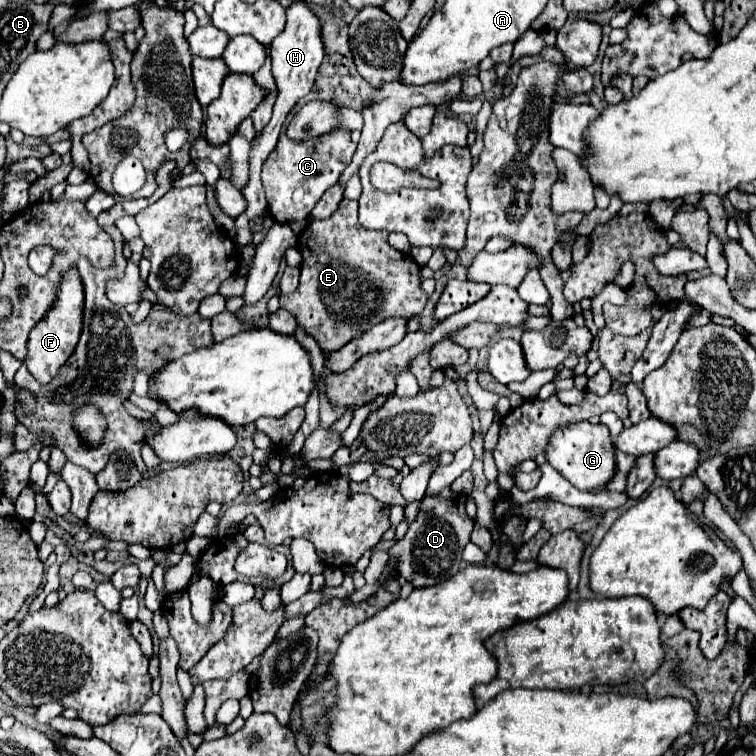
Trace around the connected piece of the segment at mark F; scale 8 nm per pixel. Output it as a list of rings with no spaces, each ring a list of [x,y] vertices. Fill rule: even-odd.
[[[70,267],[68,271],[64,271],[64,275],[60,279],[58,295],[56,295],[50,311],[44,315],[42,321],[38,321],[34,325],[34,329],[30,331],[30,337],[28,337],[28,357],[26,357],[24,365],[40,383],[50,383],[54,379],[54,375],[60,371],[60,367],[64,365],[64,361],[68,359],[68,355],[72,355],[72,351],[80,339],[80,331],[82,331],[82,309],[84,309],[82,279],[78,275],[78,269]]]

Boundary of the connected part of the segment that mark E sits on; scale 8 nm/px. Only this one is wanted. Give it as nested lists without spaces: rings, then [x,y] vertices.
[[[342,199],[340,207],[328,219],[310,221],[308,227],[298,235],[298,251],[302,253],[300,285],[294,293],[280,295],[280,305],[296,317],[298,325],[318,341],[324,353],[344,347],[348,341],[360,337],[364,331],[384,319],[402,317],[410,321],[426,305],[428,295],[420,287],[422,267],[408,253],[402,253],[388,243],[388,231],[370,231],[360,227],[356,201]]]

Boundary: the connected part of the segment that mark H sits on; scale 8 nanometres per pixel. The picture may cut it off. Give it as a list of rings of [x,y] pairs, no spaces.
[[[296,1],[286,11],[286,27],[270,43],[270,53],[272,53],[272,73],[274,73],[274,79],[278,85],[278,99],[274,103],[274,113],[272,113],[270,123],[262,129],[260,137],[256,137],[250,143],[248,183],[246,183],[246,187],[242,187],[242,195],[248,201],[248,219],[251,232],[253,232],[255,220],[265,218],[266,213],[266,197],[264,197],[264,189],[260,183],[260,169],[262,169],[264,161],[268,159],[268,155],[274,151],[274,147],[278,143],[280,129],[282,129],[288,113],[304,95],[310,93],[314,79],[316,79],[316,71],[324,59],[324,45],[320,45],[320,23],[318,23],[316,15],[302,1]]]

